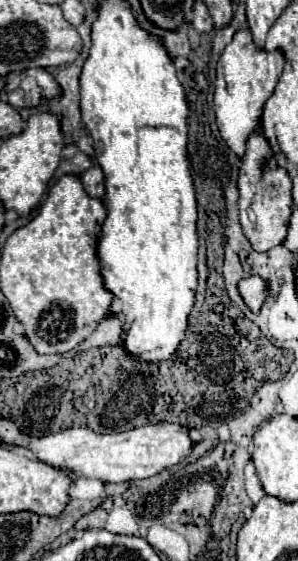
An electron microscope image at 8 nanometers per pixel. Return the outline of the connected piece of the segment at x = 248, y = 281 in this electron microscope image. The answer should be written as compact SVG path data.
M252 274L252 276L242 278L242 280L238 282L238 292L240 292L244 304L246 304L254 314L260 312L260 308L262 308L262 304L264 304L264 298L266 298L266 290L268 290L268 286L266 286L264 278L258 276L258 274Z

